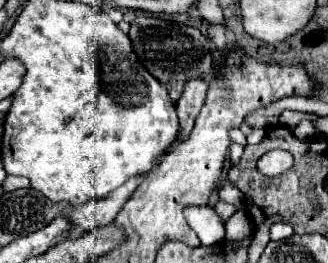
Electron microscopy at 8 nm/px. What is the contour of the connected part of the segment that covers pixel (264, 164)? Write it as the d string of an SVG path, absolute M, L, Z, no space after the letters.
M283 150L267 152L257 161L258 170L268 177L274 177L285 173L293 165L293 157Z

